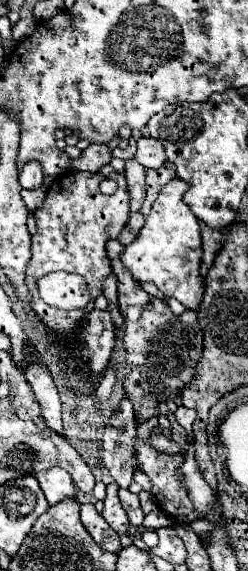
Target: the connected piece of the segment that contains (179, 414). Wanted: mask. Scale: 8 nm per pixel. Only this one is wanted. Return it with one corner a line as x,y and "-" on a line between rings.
178,407
178,411
176,411
176,421
180,421
180,425
184,425
184,429
186,429
188,435
192,433
192,423
194,423
194,419
196,419
196,411
186,409
186,407

